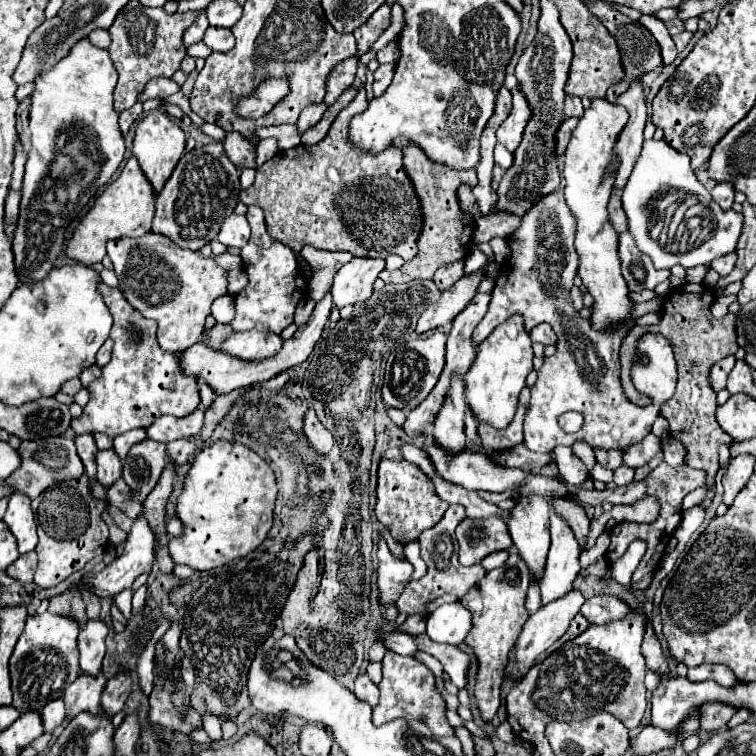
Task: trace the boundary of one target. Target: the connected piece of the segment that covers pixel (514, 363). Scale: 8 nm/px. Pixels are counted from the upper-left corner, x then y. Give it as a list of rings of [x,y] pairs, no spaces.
[[[512,315],[508,321],[498,325],[480,345],[478,345],[478,357],[472,363],[470,371],[466,373],[466,401],[472,407],[474,415],[482,421],[494,425],[496,429],[506,427],[518,405],[518,395],[526,385],[528,373],[532,367],[534,351],[532,351],[532,339],[530,331],[524,327],[522,315]]]

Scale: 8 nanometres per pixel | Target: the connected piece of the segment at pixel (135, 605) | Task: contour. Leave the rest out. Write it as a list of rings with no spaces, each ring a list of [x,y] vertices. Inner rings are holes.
[[[145,584],[141,586],[132,597],[132,611],[133,612],[141,612],[145,606],[146,597],[147,597],[147,586]]]

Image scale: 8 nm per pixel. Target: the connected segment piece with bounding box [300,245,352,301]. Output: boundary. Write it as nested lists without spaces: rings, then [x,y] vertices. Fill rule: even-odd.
[[[304,245],[300,253],[312,265],[312,269],[314,269],[312,279],[308,283],[310,297],[314,301],[320,301],[324,297],[324,293],[330,289],[330,283],[332,283],[334,275],[340,271],[340,267],[344,267],[352,259],[350,253],[322,251],[322,249],[316,249],[312,245]]]

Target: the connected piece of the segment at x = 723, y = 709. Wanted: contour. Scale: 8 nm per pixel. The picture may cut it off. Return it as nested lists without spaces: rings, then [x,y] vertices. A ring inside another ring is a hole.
[[[706,703],[700,707],[700,715],[698,715],[698,721],[700,721],[700,731],[702,733],[714,733],[722,727],[726,727],[726,723],[730,721],[730,717],[734,715],[736,711],[728,705],[720,705],[720,703]]]

